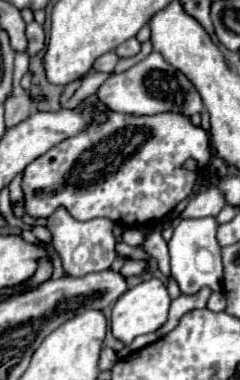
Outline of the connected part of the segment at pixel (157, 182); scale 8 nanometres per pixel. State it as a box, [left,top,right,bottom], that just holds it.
[22,95,212,227]

